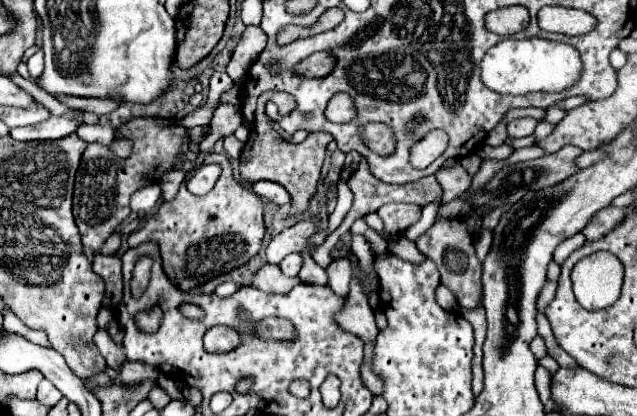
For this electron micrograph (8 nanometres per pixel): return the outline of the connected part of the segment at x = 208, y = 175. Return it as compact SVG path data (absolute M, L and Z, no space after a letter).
M199 163L189 171L189 177L185 181L187 189L193 195L205 195L214 187L220 173L221 169L218 165Z

